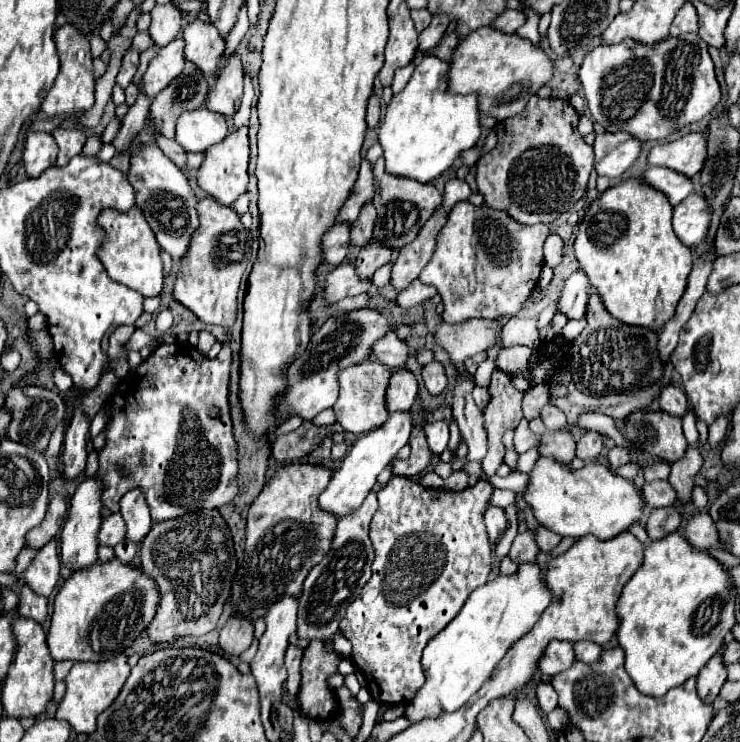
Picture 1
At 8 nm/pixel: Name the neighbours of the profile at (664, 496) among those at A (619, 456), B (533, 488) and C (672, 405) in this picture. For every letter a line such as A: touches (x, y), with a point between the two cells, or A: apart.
A: apart
B: touches (640, 496)
C: apart

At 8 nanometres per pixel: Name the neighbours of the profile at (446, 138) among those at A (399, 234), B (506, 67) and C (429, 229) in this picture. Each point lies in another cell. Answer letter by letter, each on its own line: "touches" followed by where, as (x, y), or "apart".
A: touches (402, 176)
B: touches (461, 94)
C: apart

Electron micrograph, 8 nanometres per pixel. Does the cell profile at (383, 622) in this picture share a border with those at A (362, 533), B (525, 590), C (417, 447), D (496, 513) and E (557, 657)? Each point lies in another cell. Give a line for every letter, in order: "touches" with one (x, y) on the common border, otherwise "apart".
A: touches (372, 562)
B: touches (438, 633)
C: touches (401, 476)
D: touches (485, 525)
E: apart

